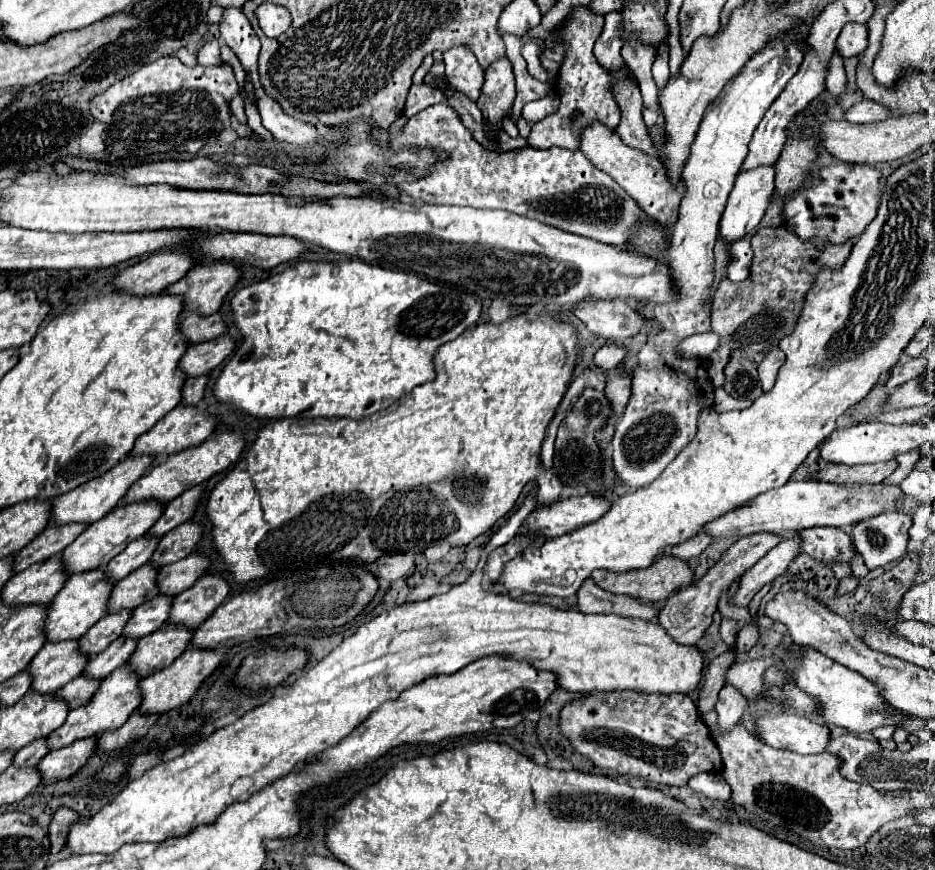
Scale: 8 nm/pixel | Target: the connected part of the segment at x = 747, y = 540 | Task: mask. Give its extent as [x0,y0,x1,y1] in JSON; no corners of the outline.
[659,532,781,646]

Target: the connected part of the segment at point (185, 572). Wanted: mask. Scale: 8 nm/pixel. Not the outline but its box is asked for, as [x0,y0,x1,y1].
[157,552,211,596]

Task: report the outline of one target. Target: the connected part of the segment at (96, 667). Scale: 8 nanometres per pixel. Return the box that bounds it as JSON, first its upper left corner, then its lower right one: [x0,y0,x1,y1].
[83,638,139,678]

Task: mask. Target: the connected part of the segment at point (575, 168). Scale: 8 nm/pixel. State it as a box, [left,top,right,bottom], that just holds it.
[391,104,655,246]

